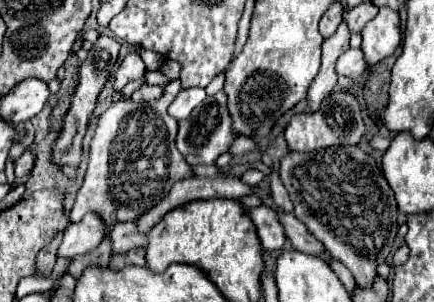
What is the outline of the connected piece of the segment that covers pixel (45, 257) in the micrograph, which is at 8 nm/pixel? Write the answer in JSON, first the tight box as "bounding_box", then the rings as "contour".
{"bounding_box":[37,231,63,277],"contour":[[[61,231],[61,233],[57,233],[57,235],[53,237],[53,241],[51,241],[49,245],[45,245],[45,247],[41,249],[41,253],[37,255],[37,267],[45,273],[45,277],[49,277],[49,275],[51,275],[51,271],[53,271],[55,255],[57,255],[57,247],[59,247],[61,239],[63,239],[63,231]]]}

